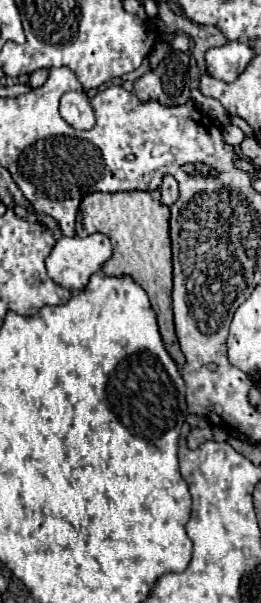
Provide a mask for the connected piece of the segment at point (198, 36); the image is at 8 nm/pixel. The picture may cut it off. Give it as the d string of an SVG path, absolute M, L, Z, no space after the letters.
M182 20L180 30L184 30L192 42L194 42L194 48L192 48L192 56L196 58L198 62L198 68L202 74L206 74L206 62L204 62L204 54L208 48L212 46L222 46L226 44L222 32L216 28L216 26L200 26L200 24L192 24L188 20Z

